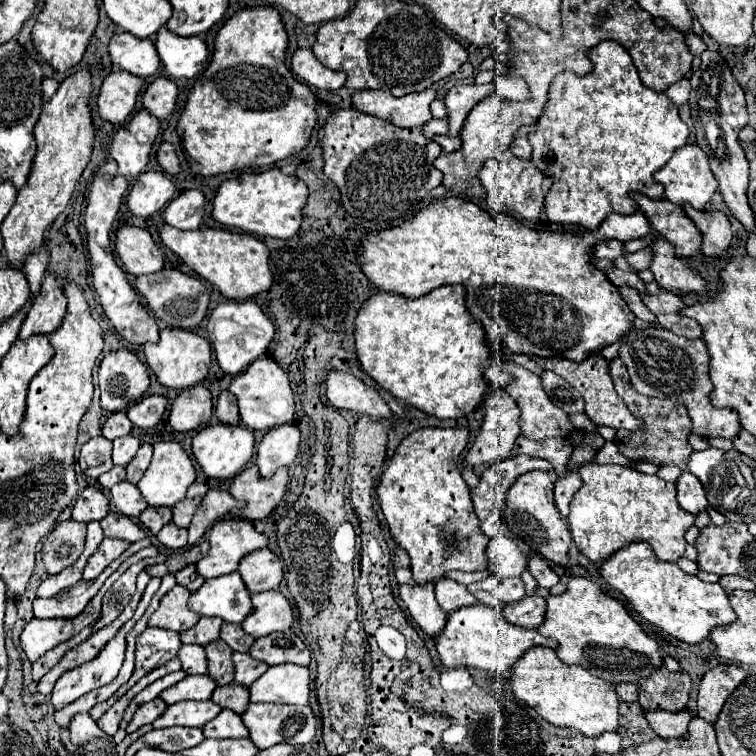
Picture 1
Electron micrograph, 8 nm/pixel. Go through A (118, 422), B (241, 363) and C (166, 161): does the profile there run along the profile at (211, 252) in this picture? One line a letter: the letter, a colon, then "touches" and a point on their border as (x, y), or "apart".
A: apart
B: touches (241, 300)
C: apart

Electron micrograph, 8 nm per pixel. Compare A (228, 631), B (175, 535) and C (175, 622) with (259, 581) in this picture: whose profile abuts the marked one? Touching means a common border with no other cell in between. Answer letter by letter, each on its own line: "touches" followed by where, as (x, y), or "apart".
A: apart
B: apart
C: apart

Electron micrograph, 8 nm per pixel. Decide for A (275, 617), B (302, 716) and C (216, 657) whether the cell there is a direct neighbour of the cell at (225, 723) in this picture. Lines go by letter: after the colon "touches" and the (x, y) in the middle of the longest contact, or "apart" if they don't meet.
A: apart
B: touches (245, 726)
C: apart

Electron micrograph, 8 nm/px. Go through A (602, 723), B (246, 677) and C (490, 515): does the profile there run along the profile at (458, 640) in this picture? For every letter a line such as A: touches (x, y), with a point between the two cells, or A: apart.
A: touches (527, 650)
B: apart
C: apart

